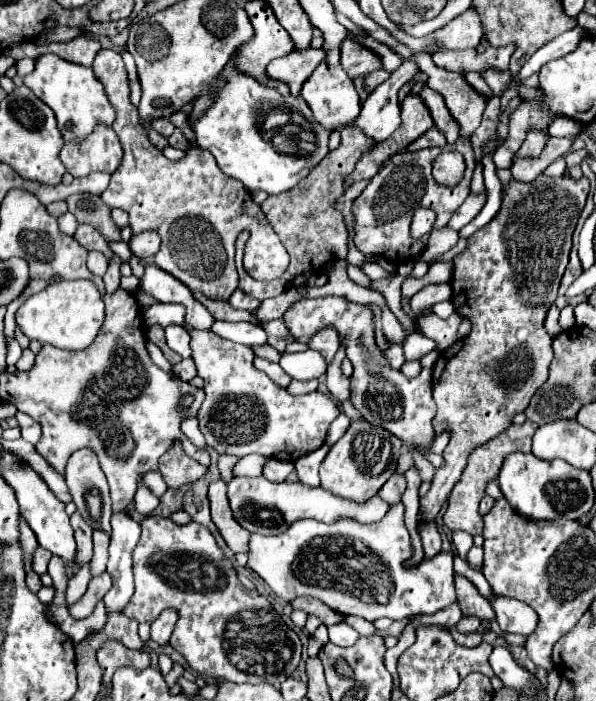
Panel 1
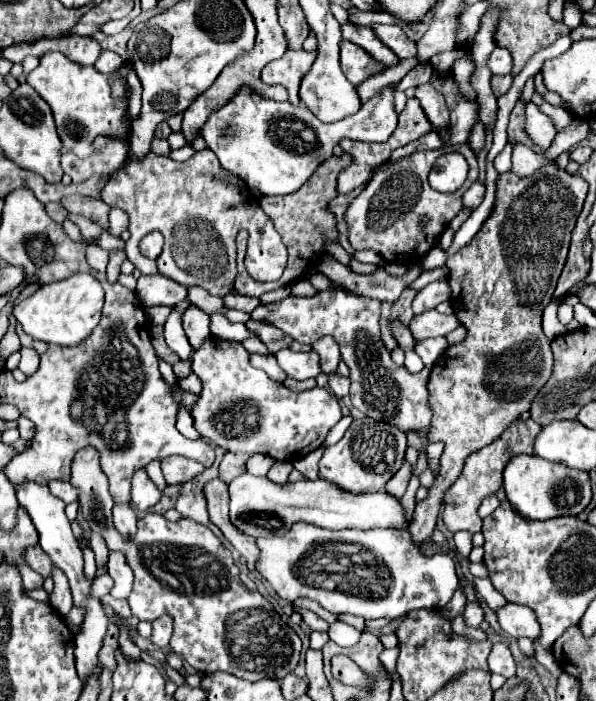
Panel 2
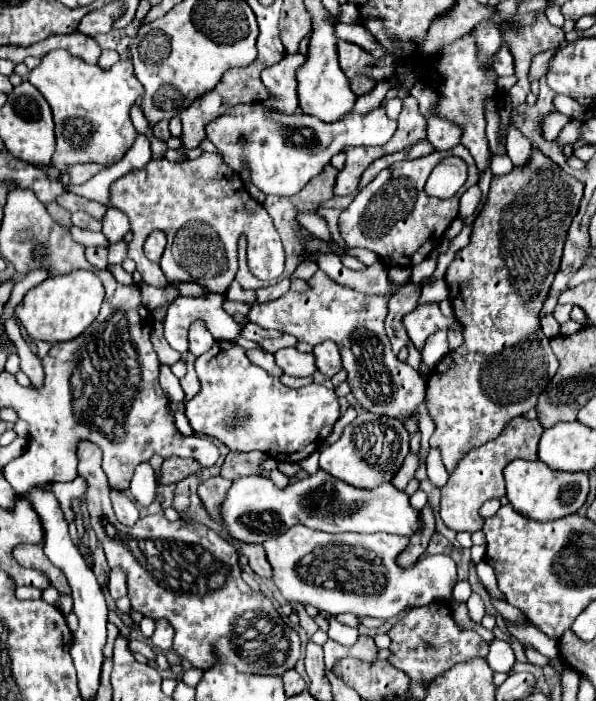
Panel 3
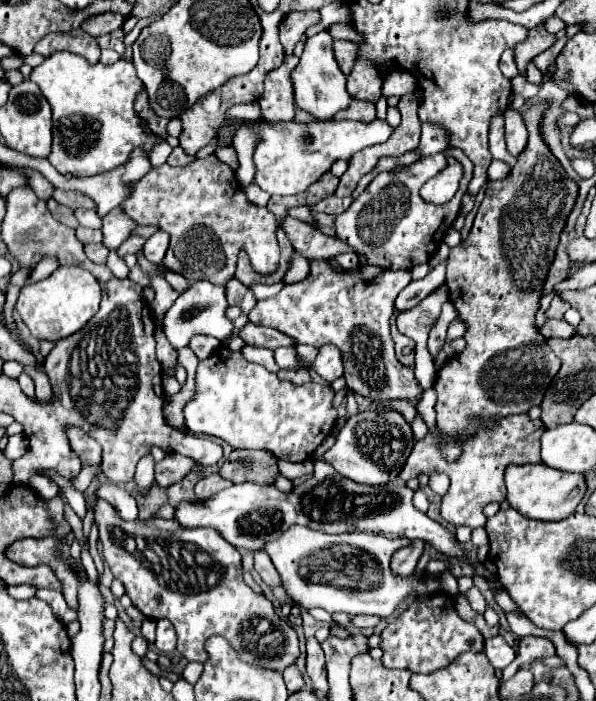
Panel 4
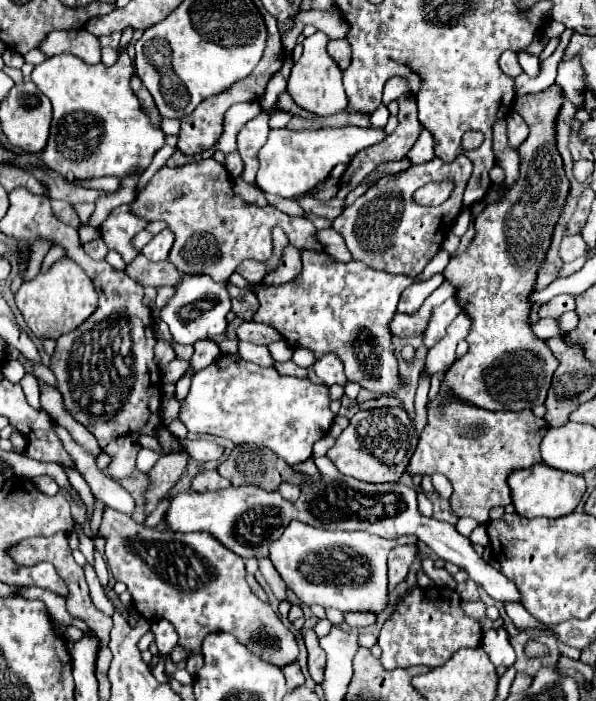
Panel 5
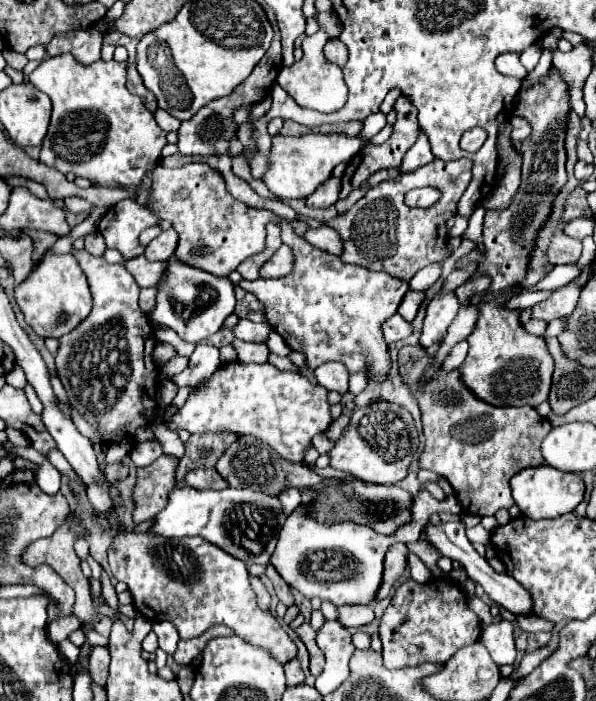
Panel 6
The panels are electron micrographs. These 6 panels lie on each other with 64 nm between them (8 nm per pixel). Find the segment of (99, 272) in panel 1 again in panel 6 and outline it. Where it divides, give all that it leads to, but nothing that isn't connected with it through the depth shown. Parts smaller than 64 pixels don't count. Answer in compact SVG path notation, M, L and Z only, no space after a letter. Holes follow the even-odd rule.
M90 232L84 236L84 244L86 244L86 250L90 254L96 254L96 256L102 256L106 244L104 244L104 238L98 234L98 232Z

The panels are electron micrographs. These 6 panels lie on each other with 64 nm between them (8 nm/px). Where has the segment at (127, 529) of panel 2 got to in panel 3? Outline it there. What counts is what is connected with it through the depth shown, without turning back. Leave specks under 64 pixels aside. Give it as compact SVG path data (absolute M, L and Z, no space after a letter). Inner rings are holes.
M110 490L110 500L114 506L114 512L122 524L134 524L140 516L136 502L126 492L114 492Z

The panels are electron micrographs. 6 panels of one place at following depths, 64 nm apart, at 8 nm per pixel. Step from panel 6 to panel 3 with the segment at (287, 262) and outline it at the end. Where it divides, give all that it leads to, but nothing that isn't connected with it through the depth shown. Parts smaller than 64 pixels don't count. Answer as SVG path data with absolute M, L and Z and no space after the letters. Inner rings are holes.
M305 259L303 262L301 262L292 276L290 277L290 280L296 280L301 279L304 281L308 281L318 270L318 265L316 262L313 262L309 259Z

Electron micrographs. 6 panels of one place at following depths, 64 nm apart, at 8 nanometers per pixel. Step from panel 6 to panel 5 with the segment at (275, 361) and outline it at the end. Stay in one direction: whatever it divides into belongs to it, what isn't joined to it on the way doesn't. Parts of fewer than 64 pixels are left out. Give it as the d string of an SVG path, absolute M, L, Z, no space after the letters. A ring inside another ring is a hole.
M292 360L285 363L275 362L274 367L281 375L296 376L302 379L307 378L307 369L297 366Z

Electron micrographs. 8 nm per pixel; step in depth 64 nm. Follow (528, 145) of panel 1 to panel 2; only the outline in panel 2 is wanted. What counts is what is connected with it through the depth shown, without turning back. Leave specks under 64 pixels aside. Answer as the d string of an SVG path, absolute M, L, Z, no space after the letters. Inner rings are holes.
M532 101L526 103L526 130L530 138L542 146L548 148L558 134L558 130L552 126L552 120L538 110L538 107Z

